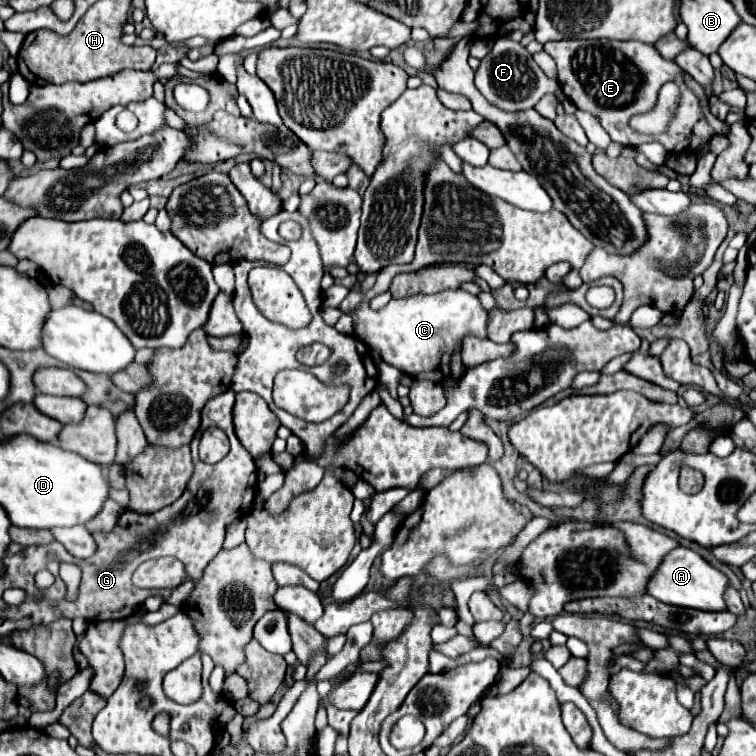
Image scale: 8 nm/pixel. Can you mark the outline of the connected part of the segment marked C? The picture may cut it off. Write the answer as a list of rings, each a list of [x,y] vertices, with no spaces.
[[[447,290],[447,292],[439,292],[439,294],[415,294],[409,298],[401,298],[401,300],[391,300],[385,308],[381,308],[379,312],[371,310],[369,304],[361,304],[353,316],[353,320],[357,322],[357,336],[379,350],[381,358],[407,372],[413,378],[429,378],[433,382],[443,382],[451,376],[451,360],[459,348],[459,344],[463,344],[465,336],[477,336],[477,338],[487,338],[487,326],[489,326],[489,312],[483,310],[481,302],[477,296],[465,292],[465,290]]]

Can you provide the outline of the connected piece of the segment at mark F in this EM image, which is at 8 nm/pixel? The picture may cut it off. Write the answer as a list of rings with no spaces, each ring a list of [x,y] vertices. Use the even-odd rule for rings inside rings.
[[[501,38],[495,42],[493,50],[481,60],[481,66],[475,72],[475,86],[479,88],[479,92],[483,92],[487,100],[491,100],[491,104],[515,112],[533,108],[541,96],[545,96],[547,92],[555,92],[559,88],[559,82],[549,80],[519,42]]]

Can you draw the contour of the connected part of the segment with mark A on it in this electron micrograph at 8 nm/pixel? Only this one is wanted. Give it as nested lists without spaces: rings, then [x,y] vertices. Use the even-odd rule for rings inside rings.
[[[679,546],[675,548],[675,552],[671,552],[671,556],[663,558],[659,572],[655,572],[655,576],[651,578],[651,584],[647,584],[647,594],[673,606],[695,608],[705,612],[723,612],[727,610],[727,604],[723,598],[727,586],[729,586],[729,578],[723,572],[707,564],[697,552]]]

